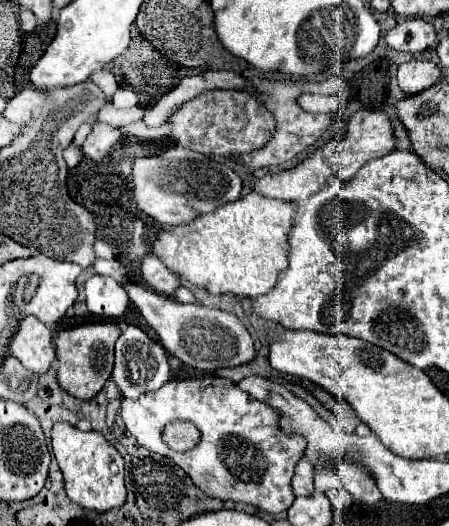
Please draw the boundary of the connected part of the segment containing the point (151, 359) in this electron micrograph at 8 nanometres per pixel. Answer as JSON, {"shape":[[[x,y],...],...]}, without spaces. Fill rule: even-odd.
{"shape":[[[128,325],[126,331],[116,341],[116,363],[114,363],[112,379],[116,381],[122,395],[132,397],[132,399],[140,397],[146,391],[160,389],[164,383],[168,383],[172,379],[166,349],[160,343],[152,341],[140,327]]]}

